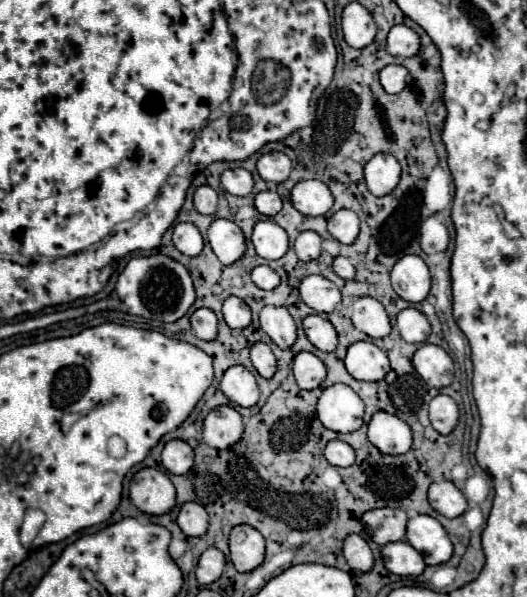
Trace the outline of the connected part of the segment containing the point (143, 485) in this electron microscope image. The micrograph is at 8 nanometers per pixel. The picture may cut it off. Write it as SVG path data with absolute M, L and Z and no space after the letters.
M143 468L129 482L129 498L143 514L165 514L175 506L175 488L165 472Z

